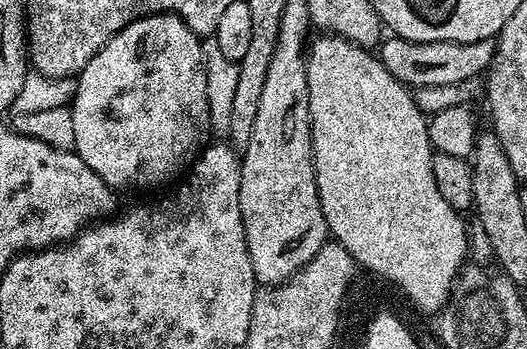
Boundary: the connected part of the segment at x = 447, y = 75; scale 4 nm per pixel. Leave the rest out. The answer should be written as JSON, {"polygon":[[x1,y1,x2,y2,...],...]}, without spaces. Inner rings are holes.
{"polygon":[[389,36,380,43,379,57,383,68,387,68,387,72,391,72,391,76,395,76,395,80,399,80,407,88,416,88,418,86,459,86,472,83,472,78,479,77,478,79,480,79,488,71,496,51,497,44,492,38,475,40,474,42,448,42,447,40,412,42,406,38]]}

